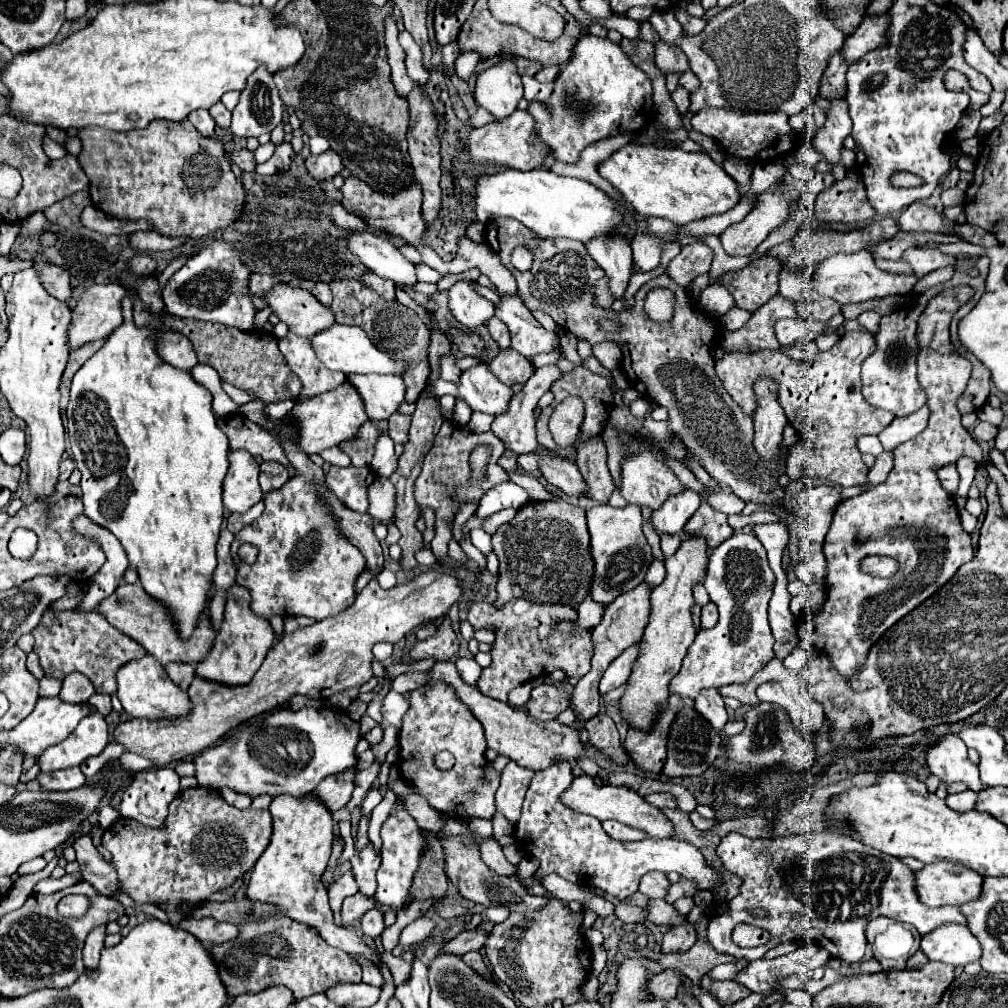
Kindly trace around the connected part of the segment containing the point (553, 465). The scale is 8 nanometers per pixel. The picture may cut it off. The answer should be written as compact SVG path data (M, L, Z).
M545 450L543 458L539 460L539 470L549 484L557 486L565 494L575 496L575 498L585 496L585 490L587 490L585 480L581 478L577 466L571 464L569 460L553 456L551 450Z

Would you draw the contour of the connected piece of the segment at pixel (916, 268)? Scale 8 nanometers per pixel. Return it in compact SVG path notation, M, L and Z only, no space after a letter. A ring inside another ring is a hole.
M907 248L901 256L903 262L907 262L913 270L913 276L919 280L923 276L927 276L933 270L945 268L945 266L955 266L957 258L943 254L939 250L933 248Z

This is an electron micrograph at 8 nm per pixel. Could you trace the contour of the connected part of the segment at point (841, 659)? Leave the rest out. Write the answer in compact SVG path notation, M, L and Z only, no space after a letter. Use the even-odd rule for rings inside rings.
M969 286L947 288L939 292L921 314L917 326L917 342L921 342L917 378L927 392L927 404L931 408L929 424L919 436L895 448L895 464L883 484L869 488L861 496L843 500L837 506L825 536L827 600L823 610L813 615L803 614L797 620L797 648L825 654L833 668L845 678L861 670L871 646L885 630L945 586L955 570L973 558L971 536L961 528L955 500L943 490L937 478L939 468L957 462L961 456L973 458L977 468L987 462L981 446L961 424L957 400L971 378L971 364L957 354L949 336L953 314L969 302L973 294L975 290ZM941 536L945 544L929 544L933 538ZM873 554L891 556L901 562L893 578L875 578L859 568L861 560Z

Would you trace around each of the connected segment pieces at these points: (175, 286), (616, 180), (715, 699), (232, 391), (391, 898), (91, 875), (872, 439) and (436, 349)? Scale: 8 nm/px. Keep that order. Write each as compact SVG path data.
M219 240L195 254L181 270L177 270L163 288L167 312L181 318L203 322L221 322L239 330L255 328L255 306L249 294L249 268L241 262L235 240Z
M627 144L599 164L599 174L609 180L641 216L665 218L679 226L723 214L731 210L741 196L737 182L707 154L683 152L681 148Z
M703 690L701 696L695 698L695 710L699 710L709 722L711 726L719 732L725 722L727 722L727 712L725 712L725 704L723 698L717 690Z
M223 384L223 388L225 388L225 392L239 404L239 406L243 406L243 404L247 404L247 402L253 402L257 396L253 396L251 392L245 392L245 390L241 390L241 388L237 388L237 386L233 386L233 384Z
M395 810L391 816L383 822L381 826L381 868L377 870L377 892L375 892L375 906L383 912L393 910L399 912L409 904L409 888L413 882L413 874L419 866L419 856L421 850L425 850L425 840L421 836L421 830L417 822L405 812L405 810Z
M85 834L73 844L77 852L77 862L81 866L81 876L87 880L99 894L113 896L121 890L121 880L117 878L117 870L113 870L111 862L105 862L103 856L93 846L91 838Z
M861 436L859 438L859 450L863 454L873 454L873 456L879 456L883 452L883 446L879 442L877 436Z
M435 326L435 330L431 332L431 346L429 346L429 362L431 362L431 376L429 380L437 380L439 378L439 356L441 354L449 354L449 340L447 336Z

